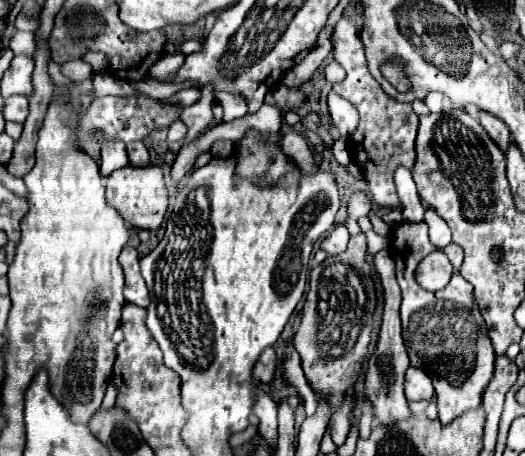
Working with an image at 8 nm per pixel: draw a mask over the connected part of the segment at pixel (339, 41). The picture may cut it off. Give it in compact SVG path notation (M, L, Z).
M343 16L337 22L331 40L333 40L333 50L335 50L335 60L347 72L347 78L341 84L335 84L333 90L345 100L349 100L361 116L359 128L349 138L349 150L353 152L353 158L361 164L365 172L365 180L369 184L369 194L373 196L373 202L379 206L395 208L401 202L395 192L393 172L397 170L399 164L407 168L413 168L415 164L415 136L417 136L417 124L419 124L417 114L413 112L411 104L401 104L395 98L387 96L383 88L377 84L377 80L371 76L365 54L363 54L363 44L357 36L353 22L349 22Z

